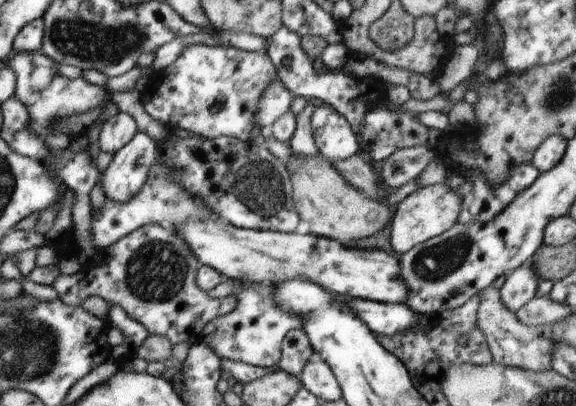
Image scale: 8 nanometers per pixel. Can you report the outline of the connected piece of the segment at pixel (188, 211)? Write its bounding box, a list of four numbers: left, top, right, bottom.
[90,161,214,251]

